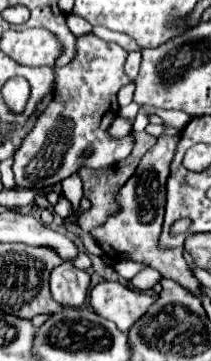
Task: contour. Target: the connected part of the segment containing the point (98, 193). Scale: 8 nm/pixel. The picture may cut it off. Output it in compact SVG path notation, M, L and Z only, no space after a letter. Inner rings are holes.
M127 158L117 166L109 166L105 170L81 170L81 180L83 180L83 196L89 198L91 208L79 216L79 226L87 232L93 228L105 224L105 220L119 212L119 206L115 202L117 192L121 186L133 176L135 168L139 164L139 158Z

